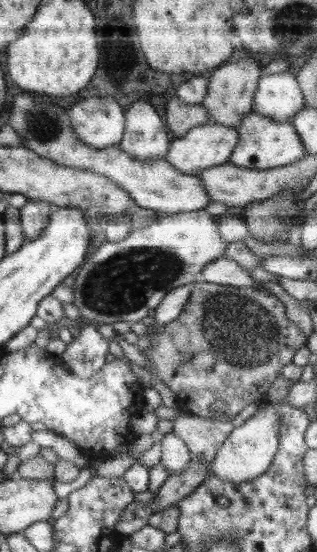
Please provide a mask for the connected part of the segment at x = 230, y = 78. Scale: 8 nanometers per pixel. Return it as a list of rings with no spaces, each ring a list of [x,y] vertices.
[[[257,58],[253,60],[239,60],[235,64],[225,64],[221,68],[217,68],[210,76],[207,88],[207,95],[201,104],[209,114],[208,122],[215,124],[223,124],[223,126],[236,127],[246,114],[251,113],[253,110],[253,97],[257,90],[257,85],[261,75],[261,68],[257,66],[260,64]]]

